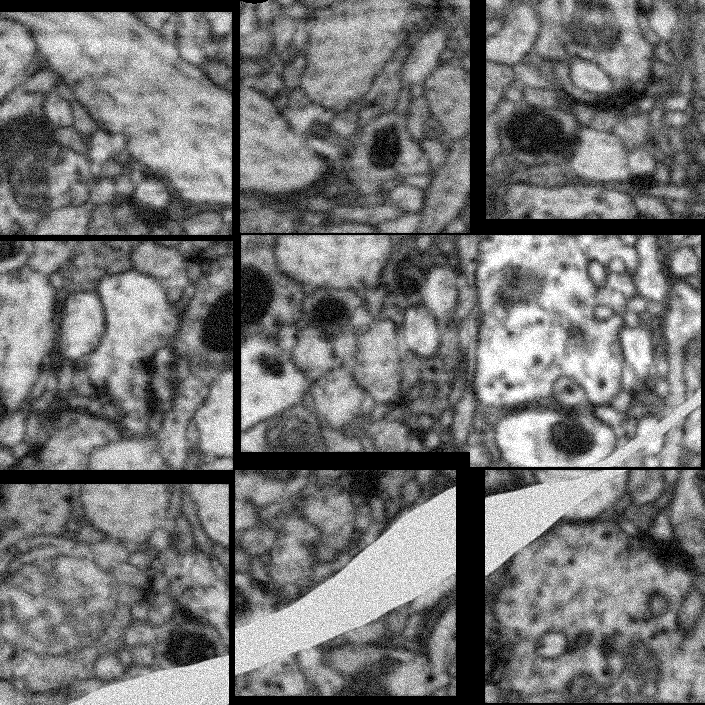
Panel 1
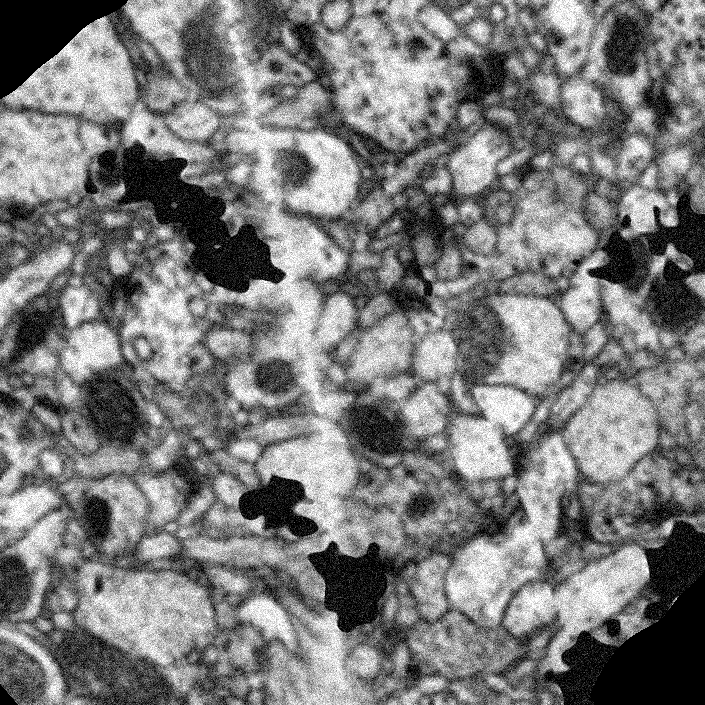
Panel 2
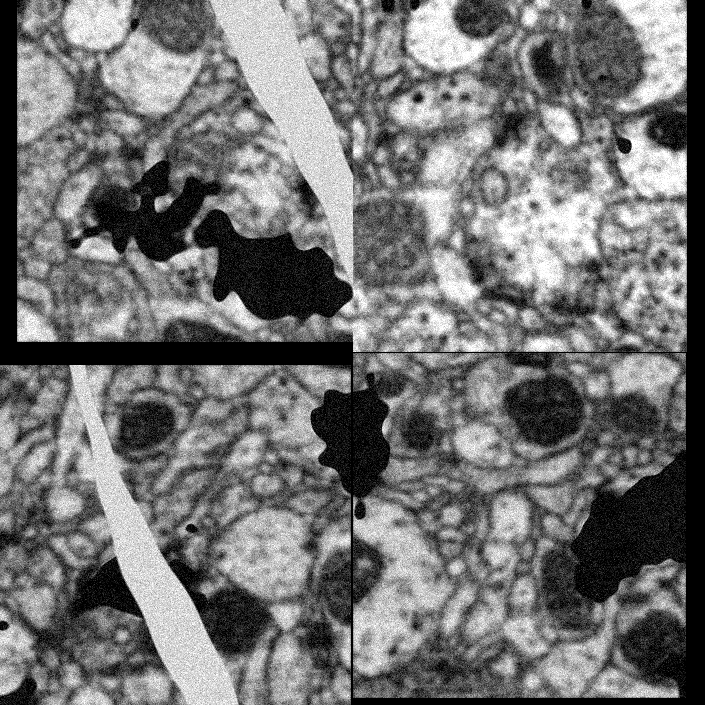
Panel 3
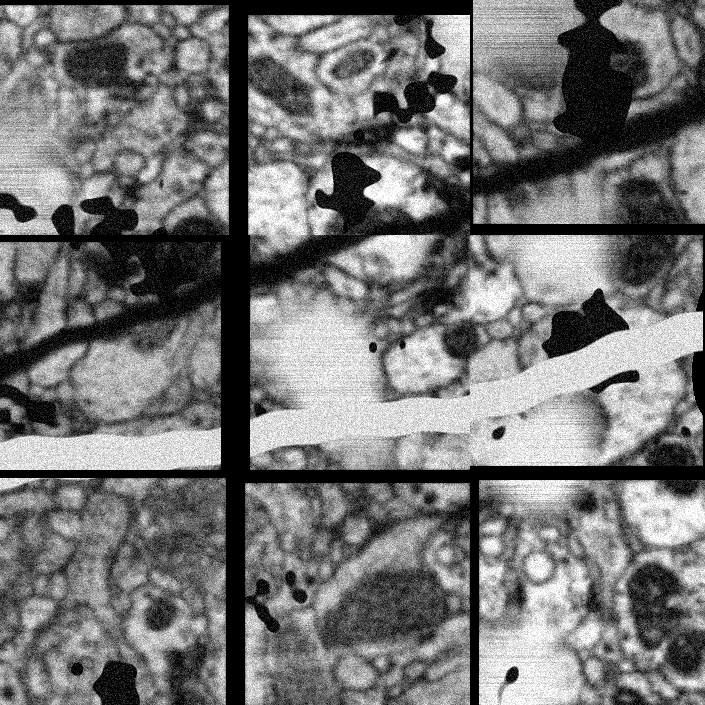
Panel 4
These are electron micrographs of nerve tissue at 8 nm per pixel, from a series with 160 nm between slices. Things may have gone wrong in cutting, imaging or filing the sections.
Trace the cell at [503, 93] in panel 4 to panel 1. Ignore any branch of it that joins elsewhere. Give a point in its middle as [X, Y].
[599, 158]

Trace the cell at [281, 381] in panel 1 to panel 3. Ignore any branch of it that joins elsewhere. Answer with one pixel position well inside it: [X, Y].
[98, 18]

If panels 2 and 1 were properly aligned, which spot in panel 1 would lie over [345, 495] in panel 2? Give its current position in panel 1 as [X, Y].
[294, 250]

